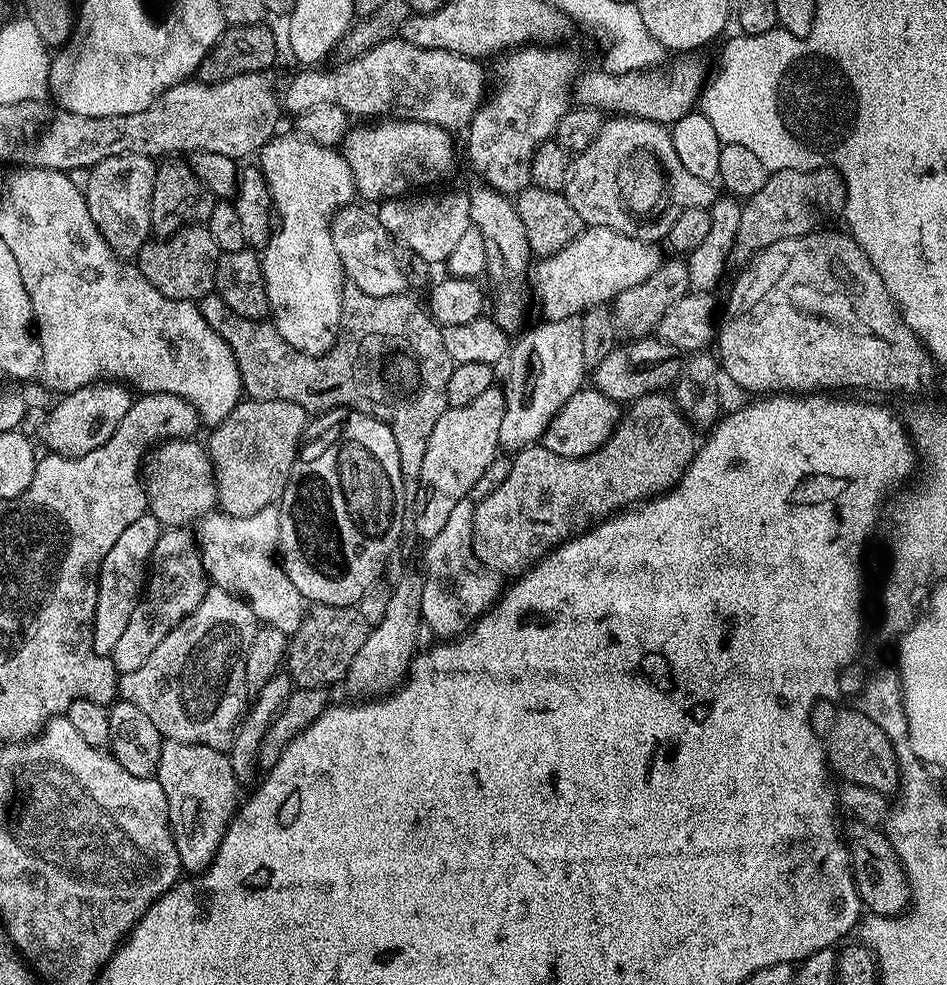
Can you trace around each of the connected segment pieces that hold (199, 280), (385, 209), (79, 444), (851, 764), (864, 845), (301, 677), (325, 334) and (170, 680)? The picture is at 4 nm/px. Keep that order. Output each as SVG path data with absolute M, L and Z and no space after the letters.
M189 226L167 238L156 238L140 247L138 267L140 273L150 281L167 300L200 301L204 296L213 295L216 287L216 267L222 253L220 247L210 238L207 227Z
M464 190L436 192L433 196L424 195L428 194L409 194L383 201L375 209L375 213L393 241L414 250L418 258L428 261L429 265L436 266L439 260L440 263L447 261L448 255L454 251L455 244L462 238L462 233L472 227L470 198Z
M97 382L63 393L57 399L60 401L51 405L45 420L42 431L42 439L48 447L45 449L58 456L81 456L98 450L98 446L106 446L114 430L118 430L118 422L126 418L126 410L130 410L133 399L133 393L120 382Z
M821 702L812 709L812 730L815 735L819 736L820 743L824 746L824 755L829 769L835 775L837 772L841 776L839 778L841 781L858 786L868 786L870 790L885 794L895 793L900 786L900 763L896 760L896 751L890 738L882 734L882 726L878 726L878 722L874 722L864 711L857 710L855 707L854 709L835 708L834 705L828 703L832 702Z
M853 819L851 823L852 825L846 828L846 843L848 853L852 859L852 877L860 895L860 903L873 916L895 916L903 909L900 908L903 904L905 907L906 897L909 895L908 879L903 866L900 865L898 854L888 840L887 835L880 828L871 828L857 819Z
M312 604L305 611L297 632L291 633L286 657L286 671L296 688L327 689L347 677L354 654L362 650L370 631L359 607L343 608L329 604Z
M277 134L260 149L258 153L258 167L264 181L268 187L268 193L272 199L272 210L275 216L274 227L268 237L268 243L262 249L260 256L260 269L264 275L264 289L266 290L266 298L268 299L268 310L270 313L271 323L275 324L278 334L282 334L284 341L294 350L298 350L307 356L324 356L336 345L336 336L340 332L340 319L342 318L342 298L346 287L346 277L344 274L344 266L338 256L338 250L334 248L334 238L332 237L333 217L342 208L347 208L353 203L352 199L357 199L356 183L354 182L354 174L350 170L350 166L346 162L343 151L337 150L335 147L327 144L319 144L308 139L303 134L295 134L296 136L283 136Z
M219 586L213 587L197 609L166 634L166 638L159 642L158 648L138 670L119 677L119 699L138 706L138 710L142 710L142 714L146 714L146 718L158 726L165 740L231 749L236 725L250 700L246 658L250 654L250 642L254 642L257 627L256 615L247 600Z

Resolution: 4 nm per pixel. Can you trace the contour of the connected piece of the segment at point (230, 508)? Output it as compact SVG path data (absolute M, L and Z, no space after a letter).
M243 399L233 411L211 431L206 442L216 480L216 494L219 509L227 516L249 517L258 511L277 505L285 492L290 470L299 455L300 440L308 426L308 413L294 402L282 399L254 400Z

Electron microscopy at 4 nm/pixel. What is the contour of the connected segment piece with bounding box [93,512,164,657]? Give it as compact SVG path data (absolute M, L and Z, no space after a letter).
M147 512L142 518L138 518L137 521L122 530L121 537L114 542L110 553L106 554L106 558L103 559L99 572L98 602L95 606L95 626L93 628L93 644L99 656L109 657L117 641L122 638L132 612L145 591L145 572L154 546L158 543L158 538L163 531L163 525L160 525L152 513Z

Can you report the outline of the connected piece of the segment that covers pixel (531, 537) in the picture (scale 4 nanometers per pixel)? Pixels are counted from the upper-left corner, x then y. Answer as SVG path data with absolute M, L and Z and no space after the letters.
M651 392L642 398L631 401L623 409L620 422L610 434L610 438L598 450L594 450L588 456L583 456L577 460L567 460L558 454L554 454L550 450L546 450L542 446L529 446L521 448L511 457L512 465L510 466L510 474L503 481L502 486L498 486L492 494L488 494L482 501L475 503L474 510L474 534L472 535L472 545L474 546L474 554L478 558L478 562L482 562L491 572L495 572L504 578L515 578L528 571L529 567L541 560L547 552L556 548L559 544L565 544L566 541L572 539L573 536L579 536L582 532L587 532L593 524L625 509L633 507L641 502L647 502L653 496L662 496L675 486L677 482L684 476L684 472L690 466L690 462L696 457L696 449L698 447L698 436L694 431L693 425L688 423L688 419L680 413L680 408L676 405L671 395L664 392Z

